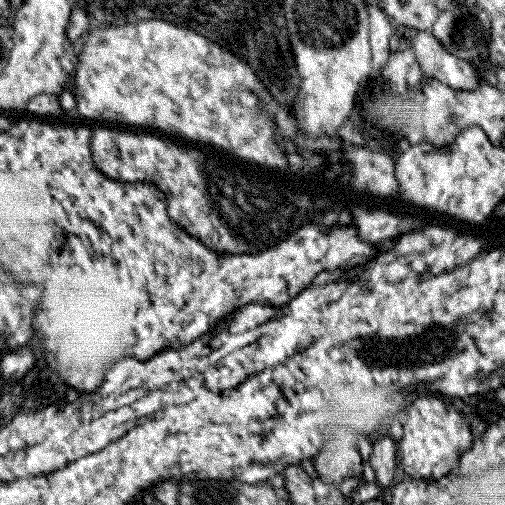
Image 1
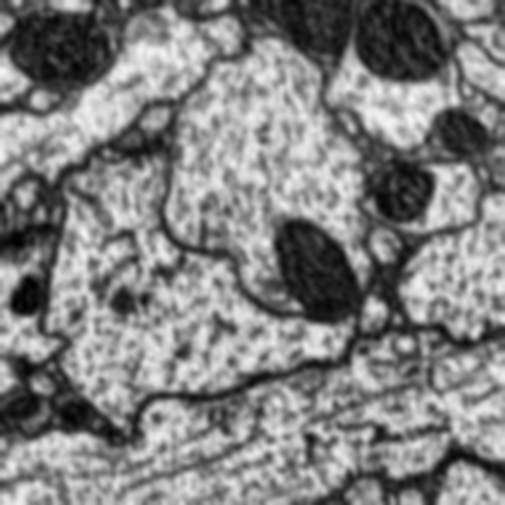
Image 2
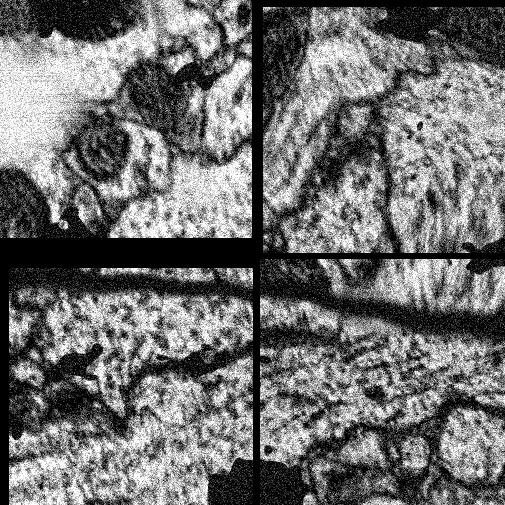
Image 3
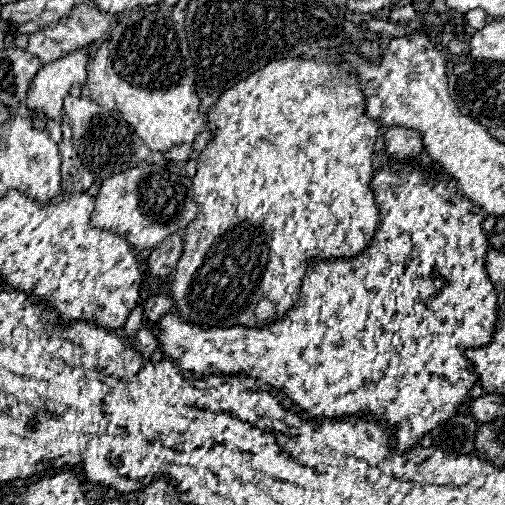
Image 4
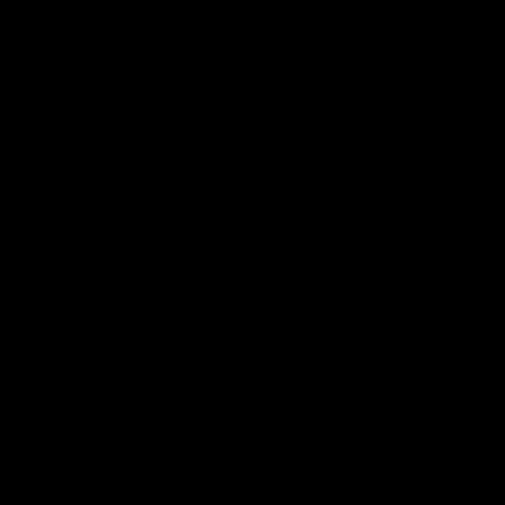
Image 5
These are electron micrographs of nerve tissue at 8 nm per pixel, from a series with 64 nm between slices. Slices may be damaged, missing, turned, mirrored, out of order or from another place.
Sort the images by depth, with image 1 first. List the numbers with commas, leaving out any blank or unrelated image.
1, 4, 3, 2

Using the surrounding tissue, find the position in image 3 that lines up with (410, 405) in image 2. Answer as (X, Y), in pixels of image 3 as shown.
(402, 368)

